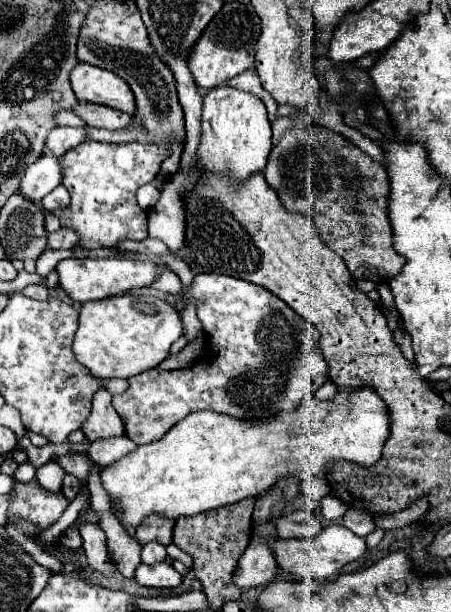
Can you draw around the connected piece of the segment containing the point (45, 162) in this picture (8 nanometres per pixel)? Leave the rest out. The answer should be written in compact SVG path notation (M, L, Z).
M43 155L31 167L27 167L21 183L19 193L33 203L41 203L41 199L51 193L57 185L61 185L61 167L59 157Z

